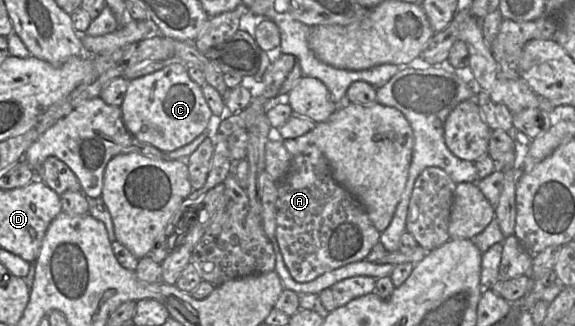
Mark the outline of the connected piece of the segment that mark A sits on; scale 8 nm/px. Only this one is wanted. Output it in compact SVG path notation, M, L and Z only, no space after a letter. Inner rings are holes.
M314 145L293 156L285 177L277 183L276 239L292 278L300 283L365 260L380 235L363 206L333 177L331 167Z

